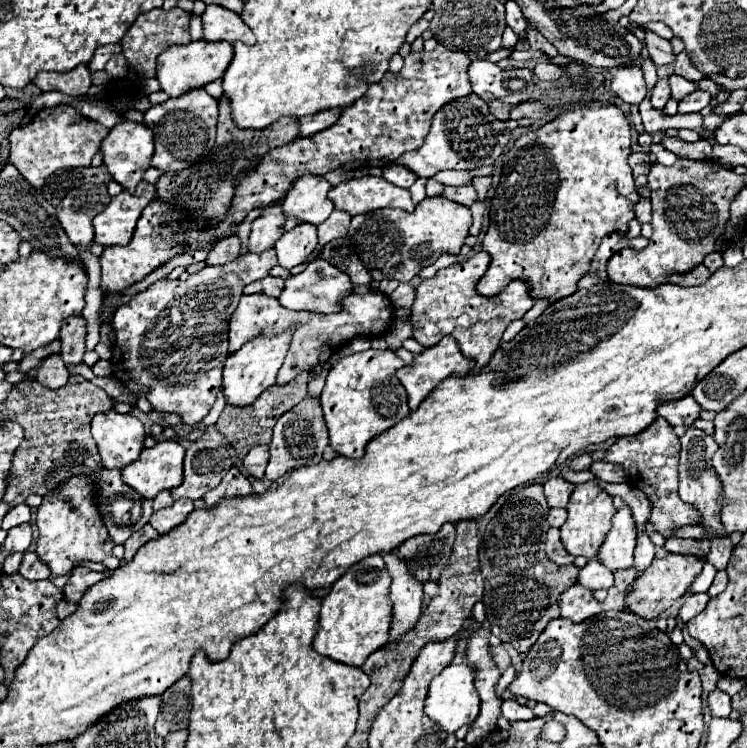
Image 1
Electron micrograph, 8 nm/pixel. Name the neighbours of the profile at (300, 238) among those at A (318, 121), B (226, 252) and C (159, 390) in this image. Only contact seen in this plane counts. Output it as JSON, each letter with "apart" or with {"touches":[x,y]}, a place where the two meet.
{"A":"apart","B":"apart","C":{"touches":[276,256]}}

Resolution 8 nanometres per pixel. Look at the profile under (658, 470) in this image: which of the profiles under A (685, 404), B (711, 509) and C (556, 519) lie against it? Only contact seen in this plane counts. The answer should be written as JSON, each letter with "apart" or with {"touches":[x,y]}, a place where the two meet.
{"A":{"touches":[666,420]},"B":{"touches":[678,484]},"C":"apart"}

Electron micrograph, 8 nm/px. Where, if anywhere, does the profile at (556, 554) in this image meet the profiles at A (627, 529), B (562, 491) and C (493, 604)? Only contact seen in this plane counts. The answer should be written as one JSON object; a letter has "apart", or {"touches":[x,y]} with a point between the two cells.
{"A":"apart","B":"apart","C":{"touches":[547,554]}}

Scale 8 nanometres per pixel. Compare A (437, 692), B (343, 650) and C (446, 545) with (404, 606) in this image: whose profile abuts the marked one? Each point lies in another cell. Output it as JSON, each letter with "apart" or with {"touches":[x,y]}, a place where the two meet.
{"A":"apart","B":{"touches":[388,596]},"C":{"touches":[407,568]}}

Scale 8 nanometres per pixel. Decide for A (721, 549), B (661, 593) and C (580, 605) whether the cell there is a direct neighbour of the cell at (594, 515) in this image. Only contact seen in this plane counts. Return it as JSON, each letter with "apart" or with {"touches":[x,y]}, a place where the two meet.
{"A":"apart","B":"apart","C":"apart"}

